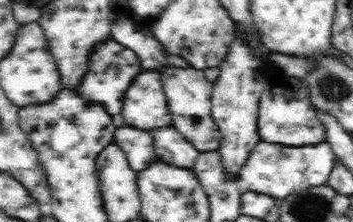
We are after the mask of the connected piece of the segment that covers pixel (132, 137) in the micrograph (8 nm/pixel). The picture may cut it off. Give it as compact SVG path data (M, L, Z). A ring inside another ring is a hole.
M123 127L115 133L115 141L127 153L133 171L145 171L157 161L157 153L153 149L153 137L145 131Z

